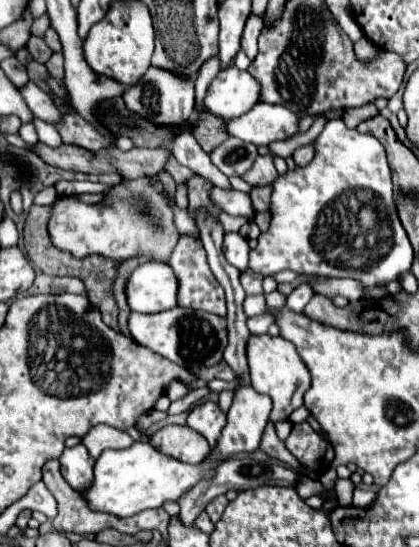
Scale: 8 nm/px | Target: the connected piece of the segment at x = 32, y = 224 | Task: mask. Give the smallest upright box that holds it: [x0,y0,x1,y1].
[24,205,90,277]

